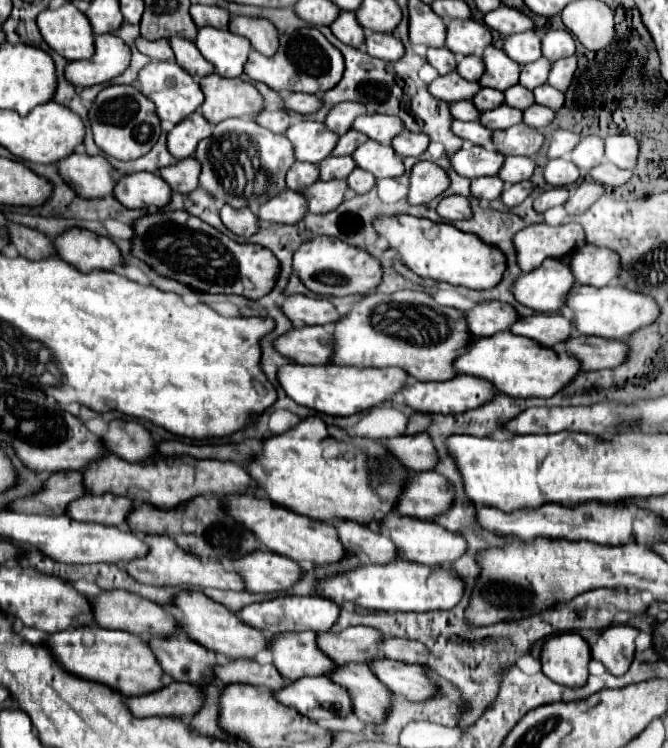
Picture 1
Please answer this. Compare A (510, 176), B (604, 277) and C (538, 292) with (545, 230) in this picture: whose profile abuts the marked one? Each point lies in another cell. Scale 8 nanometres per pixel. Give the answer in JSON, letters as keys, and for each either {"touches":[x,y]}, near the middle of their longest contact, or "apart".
{"A":"apart","B":{"touches":[575,247]},"C":{"touches":[543,261]}}

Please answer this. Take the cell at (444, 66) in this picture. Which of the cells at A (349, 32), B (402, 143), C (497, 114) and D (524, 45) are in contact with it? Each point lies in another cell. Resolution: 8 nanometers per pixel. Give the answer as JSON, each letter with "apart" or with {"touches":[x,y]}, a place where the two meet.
{"A":"apart","B":"apart","C":"apart","D":"apart"}

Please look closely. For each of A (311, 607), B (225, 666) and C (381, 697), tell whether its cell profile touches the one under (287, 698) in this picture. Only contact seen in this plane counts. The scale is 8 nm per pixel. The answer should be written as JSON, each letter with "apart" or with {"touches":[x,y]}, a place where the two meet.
{"A":"apart","B":{"touches":[280,686]},"C":{"touches":[343,690]}}

